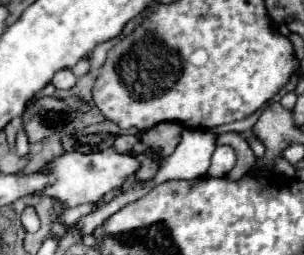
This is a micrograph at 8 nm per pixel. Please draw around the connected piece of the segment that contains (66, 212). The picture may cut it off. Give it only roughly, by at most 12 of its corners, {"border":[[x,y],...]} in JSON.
{"border":[[95,204],[61,206],[57,220],[75,226],[79,218],[89,214]]}

